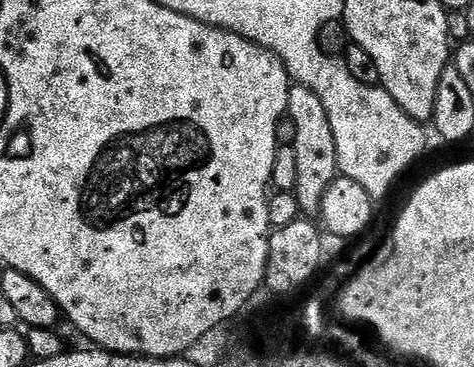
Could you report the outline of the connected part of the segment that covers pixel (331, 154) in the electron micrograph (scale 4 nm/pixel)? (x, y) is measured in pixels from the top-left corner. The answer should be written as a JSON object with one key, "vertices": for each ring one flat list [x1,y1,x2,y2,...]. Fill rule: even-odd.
{"vertices":[[292,86,287,102,286,118,291,119,291,127,295,136,289,139,289,145,297,153,297,185,294,192,299,202,300,212,307,217,320,214,321,203,329,185,339,175,337,161,337,141,333,141,333,125,329,125,329,117,325,114,325,105,317,98,313,89]]}

